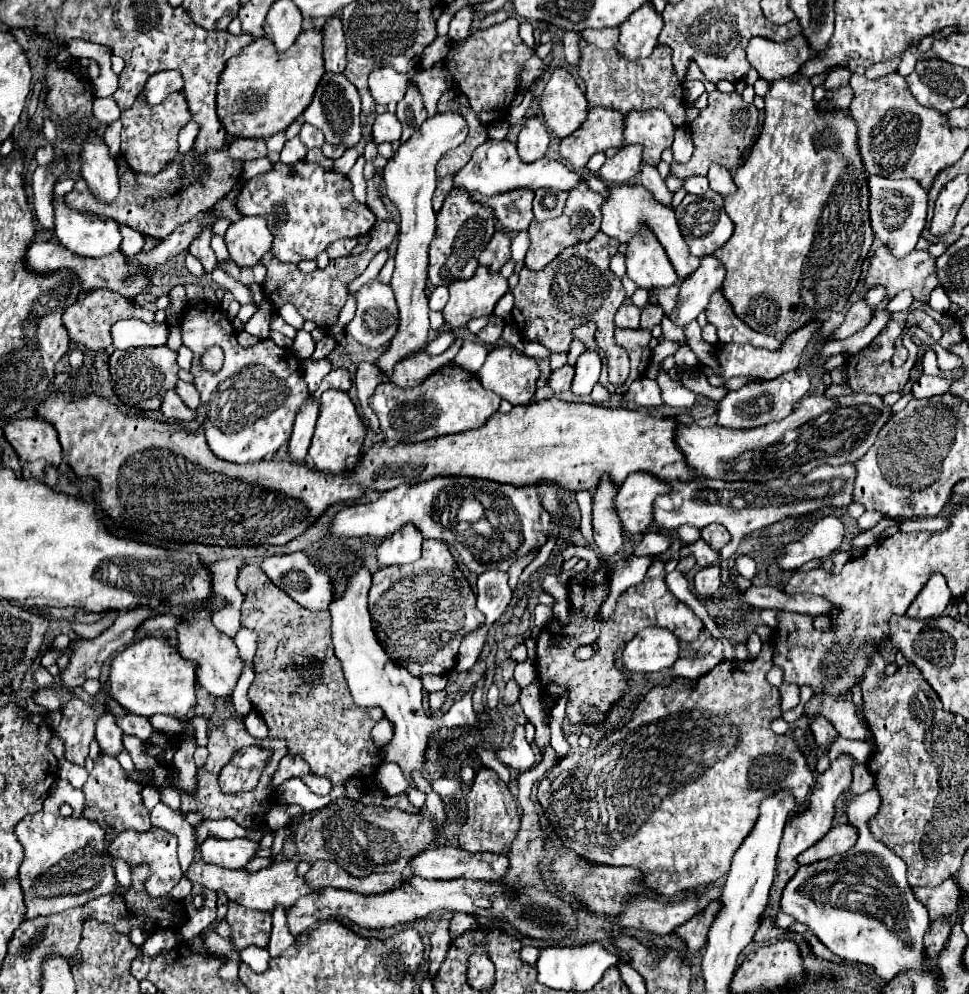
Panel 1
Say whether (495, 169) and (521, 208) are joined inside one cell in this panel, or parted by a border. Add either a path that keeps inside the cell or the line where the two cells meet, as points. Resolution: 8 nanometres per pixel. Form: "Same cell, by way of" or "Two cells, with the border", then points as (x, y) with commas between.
Two cells, with the border (470, 192), (474, 191), (478, 194), (486, 195), (486, 198), (494, 198), (495, 195), (500, 194), (509, 194), (509, 191), (531, 190), (534, 192)

